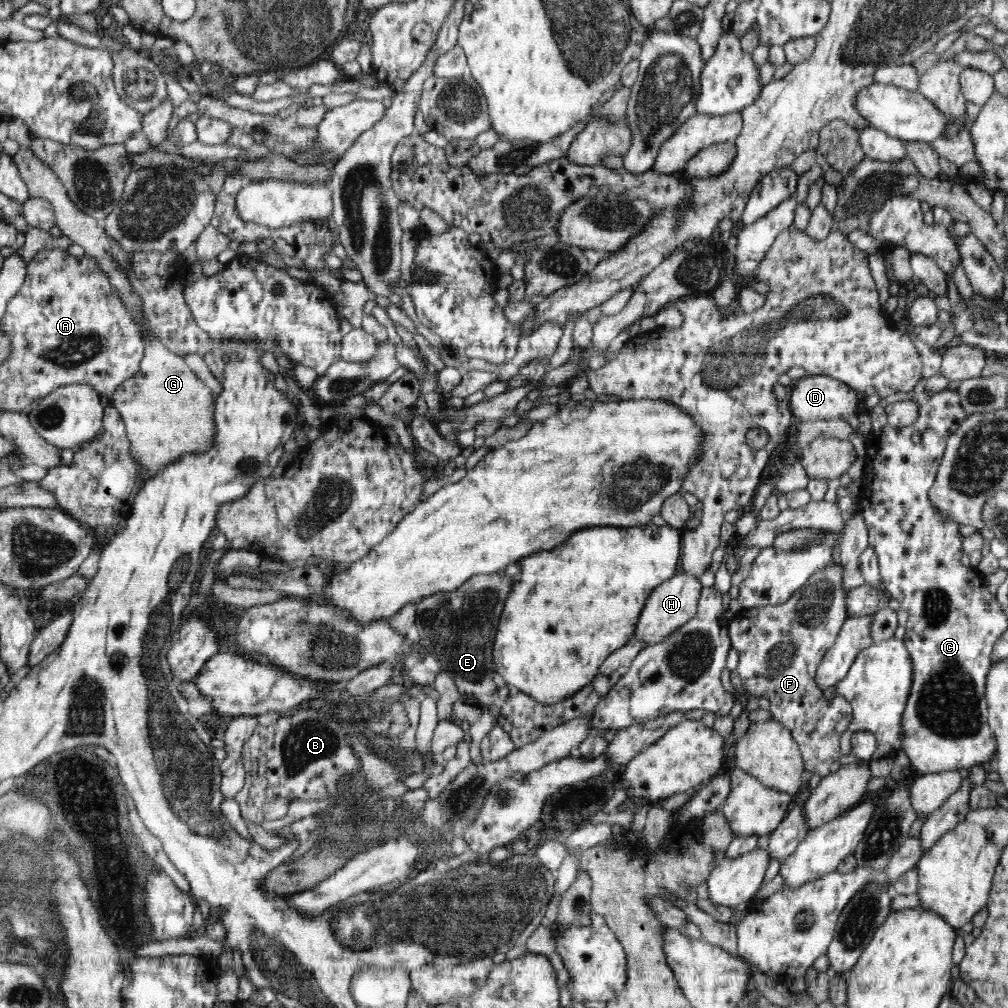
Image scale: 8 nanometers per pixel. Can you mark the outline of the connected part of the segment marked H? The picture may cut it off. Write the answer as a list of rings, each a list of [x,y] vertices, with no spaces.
[[[679,570],[674,576],[659,584],[648,596],[645,607],[642,608],[633,638],[643,640],[646,645],[661,642],[666,636],[670,636],[674,630],[678,630],[697,613],[697,604],[703,586],[699,577],[690,576]]]

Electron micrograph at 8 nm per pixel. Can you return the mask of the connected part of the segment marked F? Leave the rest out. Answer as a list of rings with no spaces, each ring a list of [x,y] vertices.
[[[830,564],[818,572],[814,572],[812,576],[803,584],[802,587],[798,588],[796,592],[786,601],[784,604],[779,604],[776,606],[766,605],[758,608],[749,608],[742,610],[740,613],[736,614],[732,620],[729,620],[728,635],[731,638],[731,645],[736,648],[739,652],[739,661],[737,664],[736,672],[740,675],[742,679],[742,686],[745,690],[750,692],[752,696],[756,698],[768,698],[770,700],[770,713],[772,713],[772,721],[776,721],[782,724],[782,727],[788,729],[792,732],[792,739],[798,743],[800,747],[800,753],[802,753],[802,759],[804,760],[805,770],[813,772],[814,775],[820,777],[826,777],[834,772],[837,772],[841,767],[840,757],[842,757],[840,740],[844,731],[847,730],[847,727],[851,724],[852,721],[852,712],[850,712],[850,704],[842,704],[842,700],[834,700],[834,704],[830,704],[830,700],[824,698],[822,695],[822,689],[817,685],[815,681],[815,676],[817,673],[817,668],[822,662],[823,656],[826,654],[826,651],[834,644],[837,634],[840,632],[844,621],[849,618],[847,616],[847,602],[846,596],[847,592],[843,589],[841,583],[841,574],[842,567],[841,564],[834,565]]]

